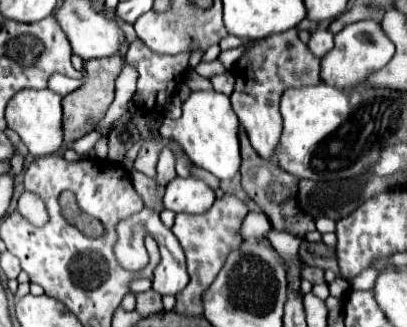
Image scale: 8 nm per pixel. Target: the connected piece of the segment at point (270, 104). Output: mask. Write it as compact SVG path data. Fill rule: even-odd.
M289 29L285 33L269 35L253 43L245 55L231 69L235 77L235 91L231 95L233 111L239 117L239 123L247 131L247 137L259 157L273 161L275 149L281 137L281 115L279 115L279 99L285 89L301 87L301 85L317 85L319 77L319 59L313 57L305 43L299 41L297 29Z

